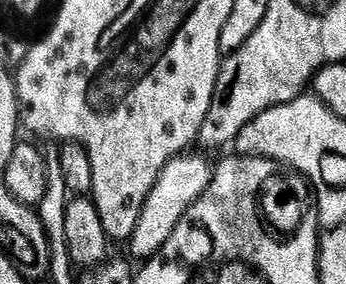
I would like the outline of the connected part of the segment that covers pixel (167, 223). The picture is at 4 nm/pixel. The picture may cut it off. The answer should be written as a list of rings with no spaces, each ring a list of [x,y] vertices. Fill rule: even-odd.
[[[189,156],[176,157],[167,163],[167,167],[163,167],[163,171],[139,215],[139,223],[135,227],[127,248],[135,256],[141,257],[140,259],[154,257],[165,246],[167,239],[171,239],[171,231],[177,226],[179,219],[183,219],[183,215],[187,215],[187,211],[201,198],[203,191],[207,191],[207,187],[211,183],[214,171],[211,161],[209,165],[209,161],[205,157]]]

